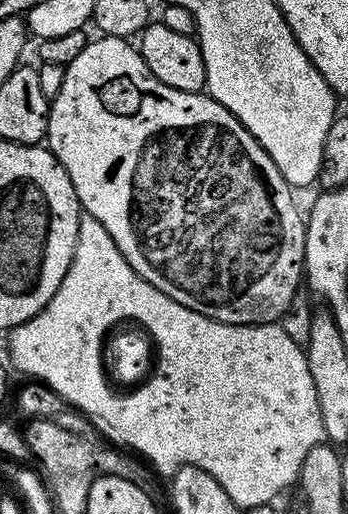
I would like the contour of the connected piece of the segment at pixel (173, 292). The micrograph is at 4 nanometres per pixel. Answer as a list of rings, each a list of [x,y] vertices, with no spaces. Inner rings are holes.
[[[113,35],[94,38],[65,68],[63,89],[51,100],[49,108],[49,133],[47,146],[53,156],[63,165],[67,177],[71,177],[71,185],[75,189],[77,199],[81,203],[84,214],[95,217],[99,225],[107,233],[111,233],[111,241],[119,249],[123,257],[127,257],[127,265],[143,277],[159,293],[167,293],[179,305],[187,305],[187,309],[203,313],[215,321],[224,323],[276,323],[281,314],[293,303],[297,295],[297,286],[302,286],[305,269],[305,225],[303,211],[297,208],[293,200],[294,188],[279,173],[275,161],[262,149],[259,141],[231,112],[219,105],[208,94],[196,91],[180,91],[171,89],[171,85],[163,85],[151,69],[143,61],[140,50],[132,47],[129,39],[116,39]]]

